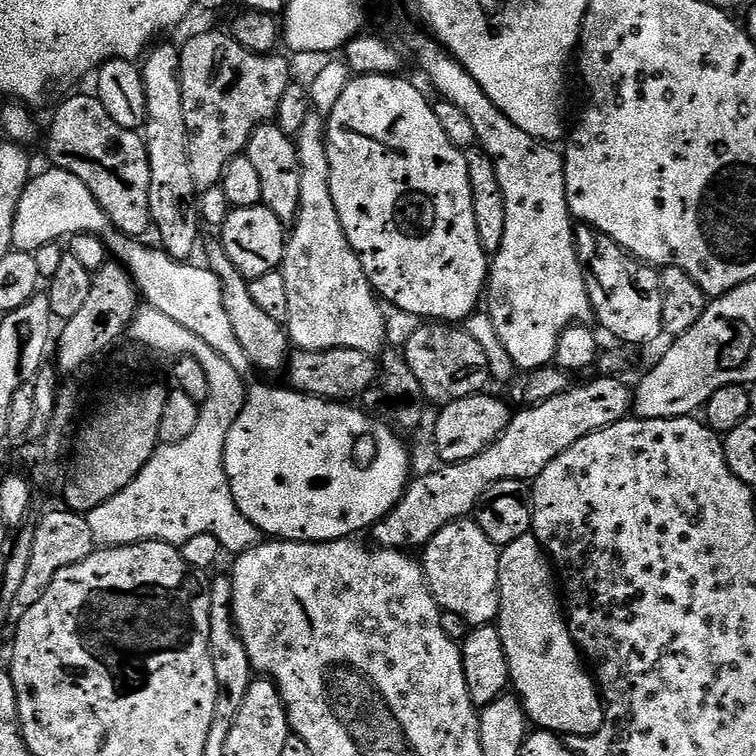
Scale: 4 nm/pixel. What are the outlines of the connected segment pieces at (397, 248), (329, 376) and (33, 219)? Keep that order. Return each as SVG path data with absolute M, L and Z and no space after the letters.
M358 76L349 79L346 90L338 98L332 115L326 120L326 143L330 158L330 194L334 197L334 210L338 210L338 222L342 222L342 230L356 251L356 257L362 262L362 270L366 270L377 297L389 300L396 308L409 312L412 316L424 316L428 322L464 322L477 311L479 302L486 292L490 275L490 256L482 250L482 242L478 240L478 222L474 222L474 202L470 190L470 174L466 174L466 158L464 152L446 138L446 130L438 123L436 109L411 84L400 76Z
M335 348L325 352L296 350L288 357L287 372L289 380L287 383L305 396L317 396L320 400L333 402L352 402L355 401L355 396L363 397L368 389L377 383L378 360L376 356L366 354L362 350L346 348Z
M55 166L49 169L49 172L29 179L18 202L12 239L17 253L34 253L42 246L77 236L80 232L99 236L107 244L109 253L128 269L145 305L152 304L153 310L160 312L161 317L170 318L186 326L186 330L194 330L194 334L204 336L210 346L221 350L233 347L230 318L222 307L222 282L211 268L199 268L196 262L175 260L159 247L147 248L144 242L117 232L108 221L108 215L98 206L94 194L90 194L74 174Z

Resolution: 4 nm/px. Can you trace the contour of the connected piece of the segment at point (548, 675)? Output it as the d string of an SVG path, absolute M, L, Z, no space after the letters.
M529 534L500 548L498 590L500 591L498 627L502 646L506 650L510 684L524 706L525 716L537 729L555 732L564 738L593 736L604 721L604 702L600 699L600 690L593 673L586 667L586 661L570 634L553 565L536 536Z

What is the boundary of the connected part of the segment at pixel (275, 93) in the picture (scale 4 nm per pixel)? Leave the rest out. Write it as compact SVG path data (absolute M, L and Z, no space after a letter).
M227 31L200 32L182 44L180 48L182 114L186 118L188 161L196 189L215 189L224 177L228 163L247 149L257 126L275 121L278 102L282 102L286 86L294 80L291 66L276 55L251 52L240 45Z

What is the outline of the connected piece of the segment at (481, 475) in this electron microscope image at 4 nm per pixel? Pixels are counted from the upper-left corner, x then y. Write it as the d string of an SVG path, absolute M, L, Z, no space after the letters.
M597 375L597 380L589 384L570 386L546 402L524 406L513 415L506 430L482 454L466 458L457 464L444 464L425 476L420 476L409 483L402 498L386 514L379 524L371 529L375 543L382 548L401 550L423 549L447 524L455 520L471 517L476 504L494 486L503 480L535 481L536 477L558 458L574 442L586 438L603 428L609 428L619 420L625 419L634 408L634 392L623 384L623 379L615 376Z

